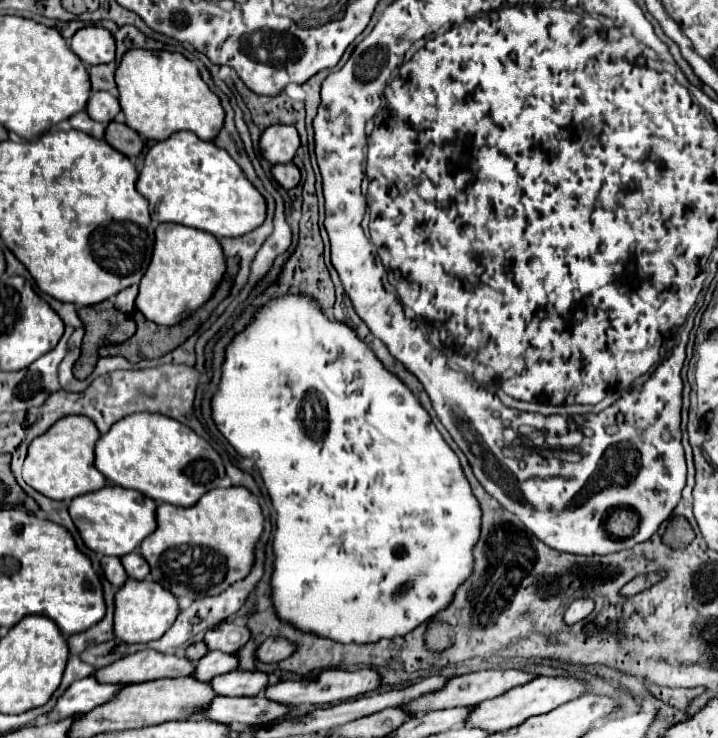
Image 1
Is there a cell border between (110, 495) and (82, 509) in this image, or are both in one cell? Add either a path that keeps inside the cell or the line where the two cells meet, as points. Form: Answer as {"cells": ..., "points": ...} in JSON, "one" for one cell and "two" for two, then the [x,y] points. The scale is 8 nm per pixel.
{"cells":"one","points":[[85,502]]}

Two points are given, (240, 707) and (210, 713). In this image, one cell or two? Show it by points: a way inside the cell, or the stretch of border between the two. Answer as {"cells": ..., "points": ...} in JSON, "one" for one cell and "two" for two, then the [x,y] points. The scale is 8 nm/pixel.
{"cells":"one","points":[[225,712]]}

